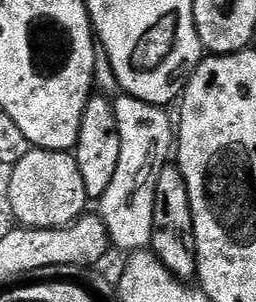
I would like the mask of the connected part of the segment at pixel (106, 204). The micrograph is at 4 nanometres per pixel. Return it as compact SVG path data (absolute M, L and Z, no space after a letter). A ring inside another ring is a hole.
M125 94L118 97L113 100L113 107L118 119L118 137L122 137L122 154L118 157L118 169L114 172L114 181L110 181L110 189L98 200L98 214L106 225L111 246L131 253L152 245L154 185L158 185L158 173L169 166L174 151L174 123L165 108Z

